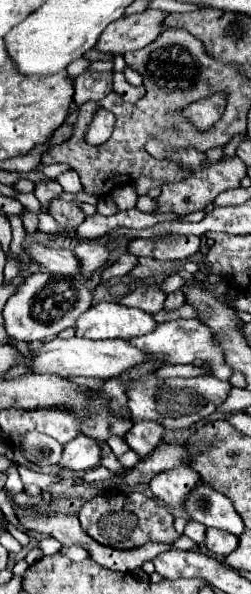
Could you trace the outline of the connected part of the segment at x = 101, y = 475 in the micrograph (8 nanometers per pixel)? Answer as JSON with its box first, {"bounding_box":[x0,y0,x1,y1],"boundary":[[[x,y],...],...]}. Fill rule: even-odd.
{"bounding_box":[82,467,114,483],"boundary":[[[96,467],[96,469],[92,469],[92,471],[88,471],[82,479],[86,481],[86,483],[104,483],[104,481],[108,481],[108,479],[112,479],[114,477],[114,473],[112,471],[108,471],[106,467]]]}

